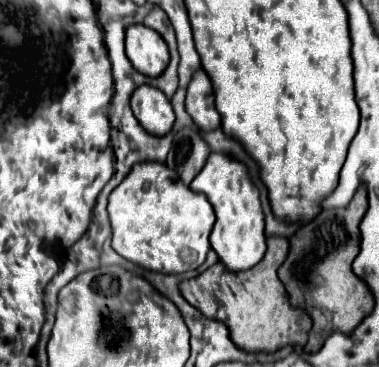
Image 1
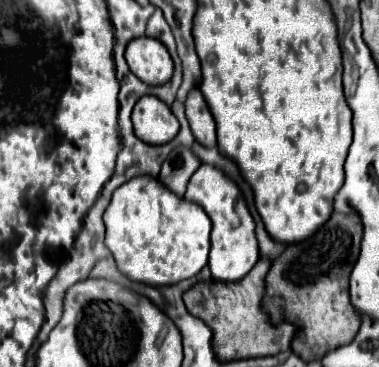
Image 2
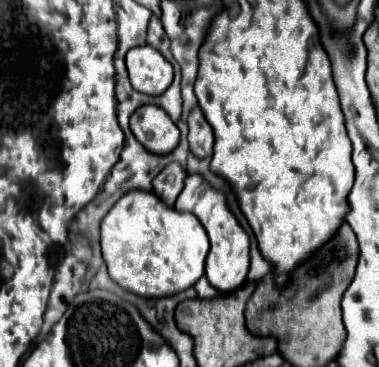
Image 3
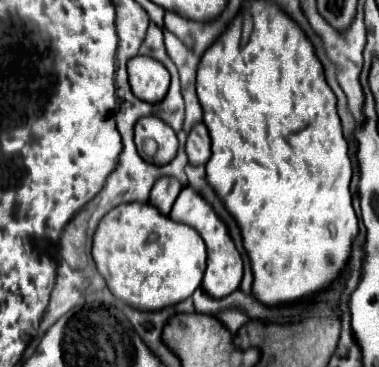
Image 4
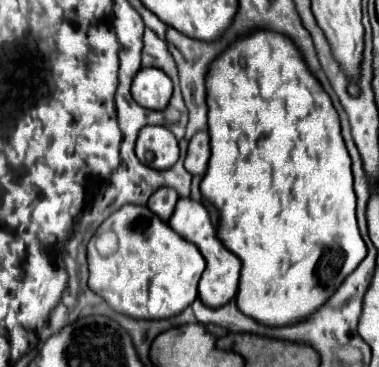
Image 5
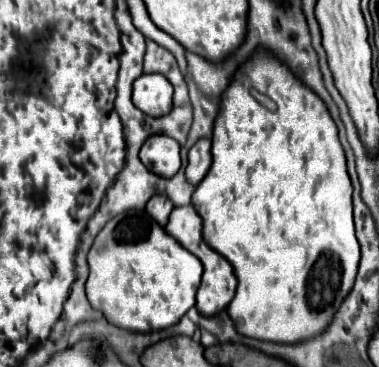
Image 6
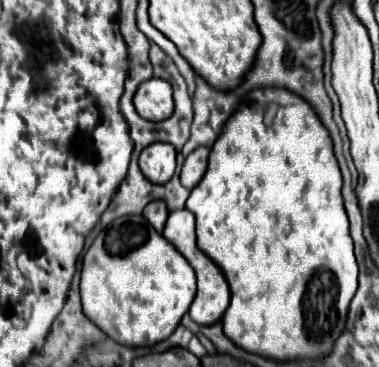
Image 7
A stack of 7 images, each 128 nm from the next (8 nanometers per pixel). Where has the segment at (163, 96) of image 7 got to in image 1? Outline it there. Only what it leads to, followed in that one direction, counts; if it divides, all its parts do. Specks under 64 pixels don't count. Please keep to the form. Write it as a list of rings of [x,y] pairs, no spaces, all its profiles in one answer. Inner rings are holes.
[[[144,24],[128,26],[126,56],[138,72],[150,78],[160,76],[170,60],[168,46],[162,40],[162,36]]]

